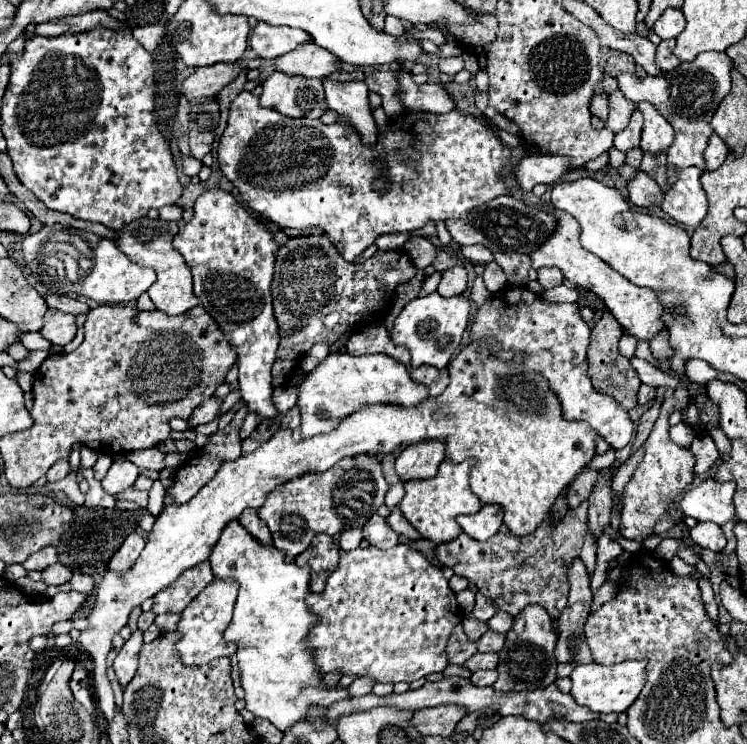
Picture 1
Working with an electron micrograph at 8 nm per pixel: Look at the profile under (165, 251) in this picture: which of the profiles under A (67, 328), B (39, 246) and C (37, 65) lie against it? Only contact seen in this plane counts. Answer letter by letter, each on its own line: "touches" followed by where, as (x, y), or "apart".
A: apart
B: touches (137, 264)
C: touches (131, 222)

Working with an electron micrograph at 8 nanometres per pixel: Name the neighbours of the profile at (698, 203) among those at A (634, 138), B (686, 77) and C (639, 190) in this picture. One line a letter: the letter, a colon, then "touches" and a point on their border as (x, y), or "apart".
A: apart
B: touches (685, 168)
C: touches (663, 199)

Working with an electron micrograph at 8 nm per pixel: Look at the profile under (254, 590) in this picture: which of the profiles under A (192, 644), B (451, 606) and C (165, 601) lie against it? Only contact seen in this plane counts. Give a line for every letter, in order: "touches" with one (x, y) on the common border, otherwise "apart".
A: touches (232, 611)
B: touches (310, 631)
C: touches (211, 568)

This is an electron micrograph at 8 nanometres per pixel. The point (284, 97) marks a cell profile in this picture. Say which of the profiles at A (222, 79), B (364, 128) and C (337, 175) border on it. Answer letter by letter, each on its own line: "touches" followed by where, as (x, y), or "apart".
A: apart
B: touches (325, 94)
C: touches (285, 114)

